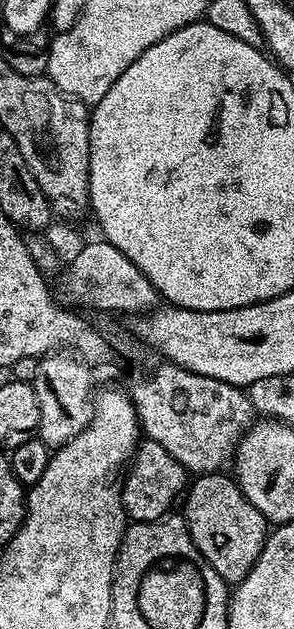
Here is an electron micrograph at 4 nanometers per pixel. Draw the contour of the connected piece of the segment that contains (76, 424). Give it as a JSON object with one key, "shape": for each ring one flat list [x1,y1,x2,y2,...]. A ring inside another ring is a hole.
{"shape":[[54,352,46,354,39,361,39,372,33,381,35,396,39,396,39,424,37,425,37,434,41,441,46,442,50,448,66,446,71,439,79,436,83,428,93,415,93,399,95,397,95,385,93,386,93,374,88,365,82,362,80,358,69,352]]}

